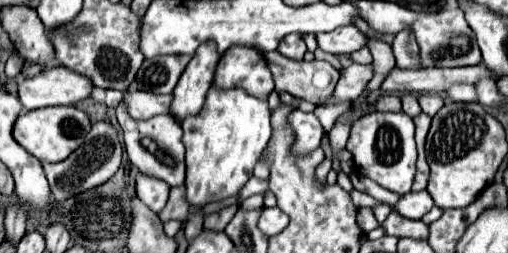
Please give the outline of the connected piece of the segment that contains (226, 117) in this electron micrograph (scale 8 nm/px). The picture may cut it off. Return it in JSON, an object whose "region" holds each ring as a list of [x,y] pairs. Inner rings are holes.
{"region":[[[211,88],[201,112],[185,118],[183,144],[185,144],[185,198],[191,206],[207,206],[225,198],[237,196],[245,182],[253,176],[253,168],[259,162],[263,150],[271,138],[271,112],[267,102],[261,102],[239,88],[219,90]]]}

